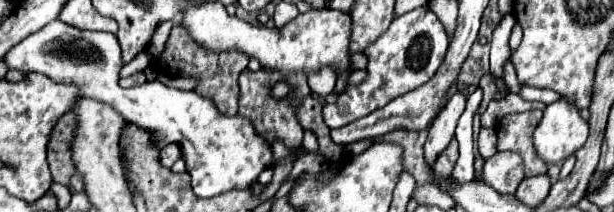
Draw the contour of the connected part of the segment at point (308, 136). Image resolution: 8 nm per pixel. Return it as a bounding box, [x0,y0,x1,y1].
[302,130,320,154]

